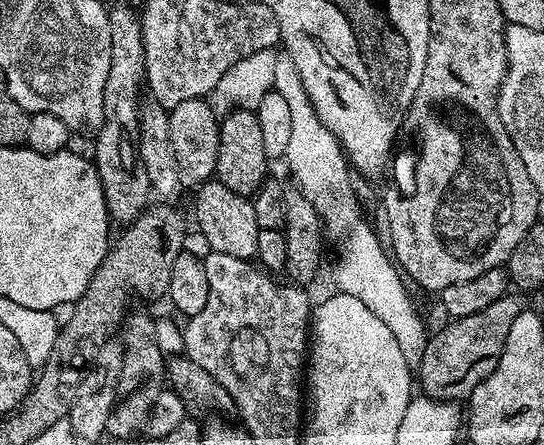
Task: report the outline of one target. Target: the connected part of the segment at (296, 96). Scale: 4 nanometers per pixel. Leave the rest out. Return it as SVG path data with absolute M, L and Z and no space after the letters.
M278 54L275 58L273 91L285 99L291 113L291 139L283 160L289 163L289 172L297 179L294 180L296 187L311 197L318 212L327 221L328 231L330 228L333 232L345 232L341 240L341 257L337 260L336 291L359 298L359 302L363 302L363 306L367 306L375 318L383 318L385 325L395 334L399 350L403 350L403 358L407 358L410 366L420 365L427 339L425 324L405 289L406 281L391 259L382 237L380 240L373 233L372 226L361 217L361 208L353 193L353 180L349 177L351 165L335 134L331 134L331 130L327 130L325 123L318 118L311 98L307 98L307 90L303 90L303 78L299 78L299 70L287 54Z

